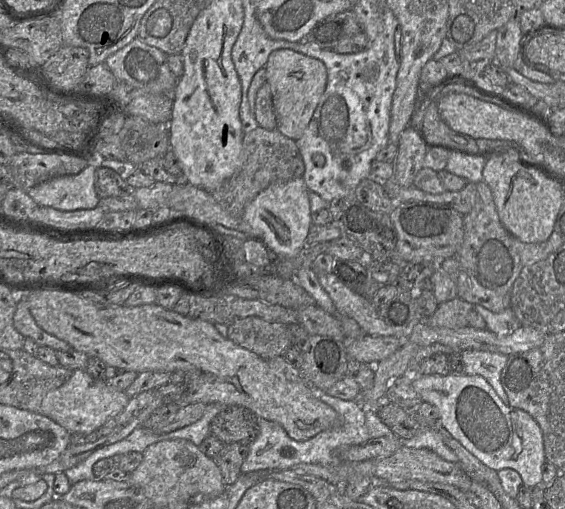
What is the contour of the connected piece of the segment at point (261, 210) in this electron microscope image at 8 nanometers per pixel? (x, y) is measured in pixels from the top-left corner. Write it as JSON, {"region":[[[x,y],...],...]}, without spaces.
{"region":[[[301,177],[270,184],[246,206],[243,220],[254,234],[264,238],[280,257],[291,258],[307,246],[306,238],[312,224],[311,215],[309,189]]]}

